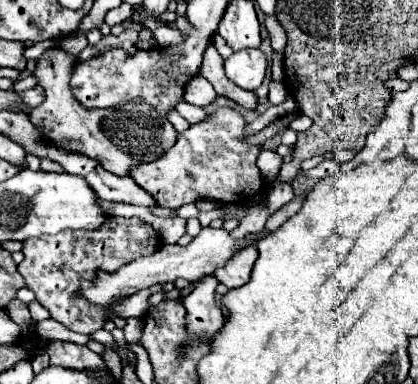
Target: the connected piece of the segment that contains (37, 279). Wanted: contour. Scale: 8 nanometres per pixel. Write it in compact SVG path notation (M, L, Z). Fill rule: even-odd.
M108 218L98 230L90 232L58 232L54 236L38 236L24 240L24 260L18 272L24 276L26 286L36 294L36 300L50 312L50 316L66 328L80 334L94 334L104 326L110 306L90 304L78 296L82 280L96 280L98 272L116 272L136 258L150 256L160 248L158 232L140 218Z

